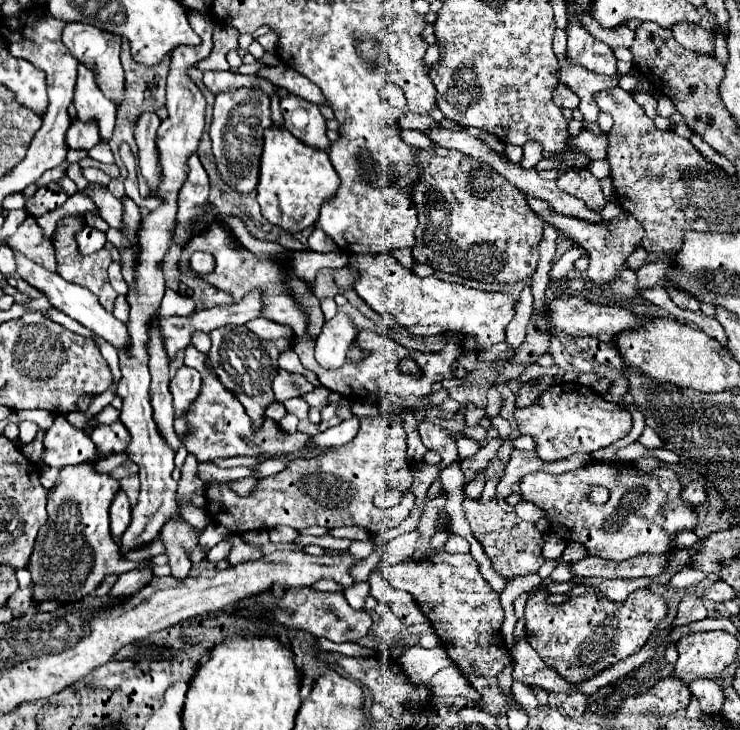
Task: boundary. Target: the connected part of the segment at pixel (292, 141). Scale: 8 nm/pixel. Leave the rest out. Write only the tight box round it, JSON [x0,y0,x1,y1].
[258,126,340,234]

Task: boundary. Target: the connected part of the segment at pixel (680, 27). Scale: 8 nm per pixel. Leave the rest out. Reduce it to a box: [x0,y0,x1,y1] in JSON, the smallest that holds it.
[672,22,714,54]

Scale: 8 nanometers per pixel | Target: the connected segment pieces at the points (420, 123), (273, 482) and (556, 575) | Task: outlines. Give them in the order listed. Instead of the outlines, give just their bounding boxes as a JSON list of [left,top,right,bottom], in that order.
[[398,112,440,130],[208,412,416,534],[550,563,572,583]]

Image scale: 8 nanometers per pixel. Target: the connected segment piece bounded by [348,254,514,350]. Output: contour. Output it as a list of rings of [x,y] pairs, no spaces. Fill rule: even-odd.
[[[350,254],[350,268],[358,268],[354,290],[382,316],[406,326],[418,336],[436,336],[446,330],[478,338],[480,350],[506,340],[506,326],[514,318],[514,298],[504,292],[480,292],[460,284],[444,282],[436,276],[420,278],[402,266],[392,254]]]

